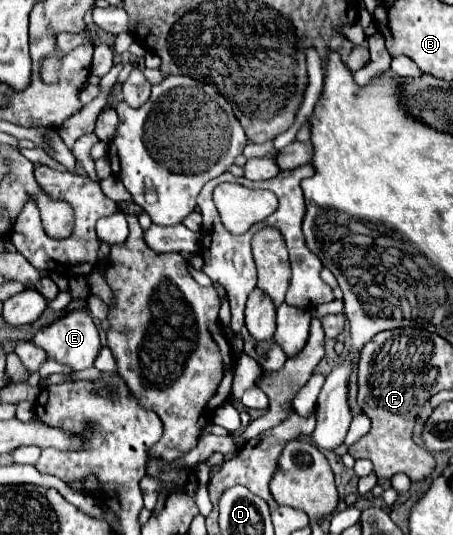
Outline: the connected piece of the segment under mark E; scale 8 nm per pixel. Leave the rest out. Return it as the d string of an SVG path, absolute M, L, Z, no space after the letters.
M78 309L74 313L68 313L66 317L50 323L48 327L40 329L34 339L32 339L34 345L38 345L40 349L44 349L48 353L48 357L52 357L54 361L62 363L62 365L68 365L72 367L74 371L82 371L82 369L90 369L94 367L94 361L102 349L102 343L100 343L100 335L98 335L98 329L90 317L90 313L84 309Z

